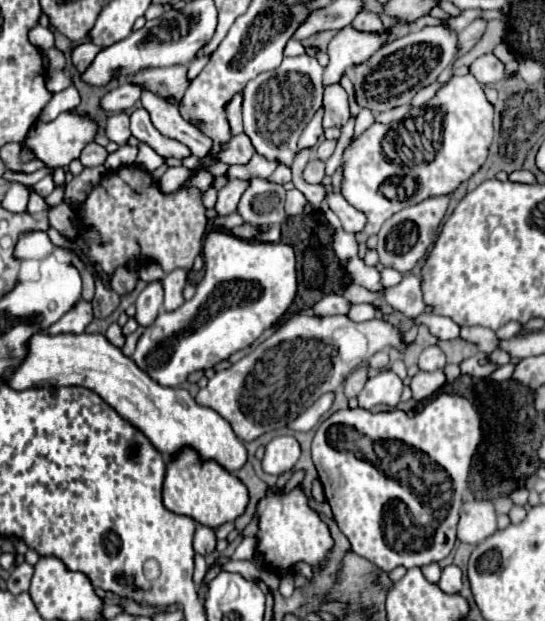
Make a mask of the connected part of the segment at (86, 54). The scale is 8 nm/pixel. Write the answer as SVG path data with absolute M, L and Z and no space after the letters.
M82 42L82 44L78 44L78 46L72 48L72 64L76 66L78 72L82 72L82 70L86 70L86 66L92 62L92 58L94 58L100 50L102 50L102 48L98 48L98 46L92 44L92 42Z

